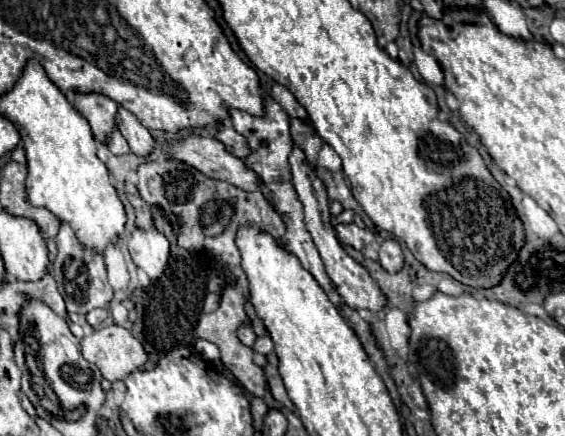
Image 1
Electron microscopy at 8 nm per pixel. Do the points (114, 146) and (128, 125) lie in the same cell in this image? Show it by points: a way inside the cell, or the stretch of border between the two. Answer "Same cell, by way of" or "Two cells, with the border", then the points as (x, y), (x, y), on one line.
Two cells, with the border (117, 130), (119, 130), (121, 132), (121, 135), (123, 135), (123, 137), (125, 137), (125, 139), (127, 140), (131, 153)

